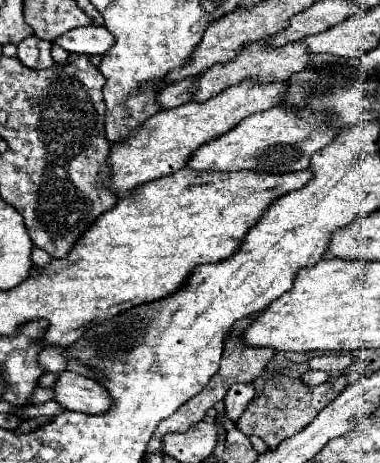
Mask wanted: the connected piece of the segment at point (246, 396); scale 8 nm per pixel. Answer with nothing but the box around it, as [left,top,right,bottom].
[223,385,255,423]

